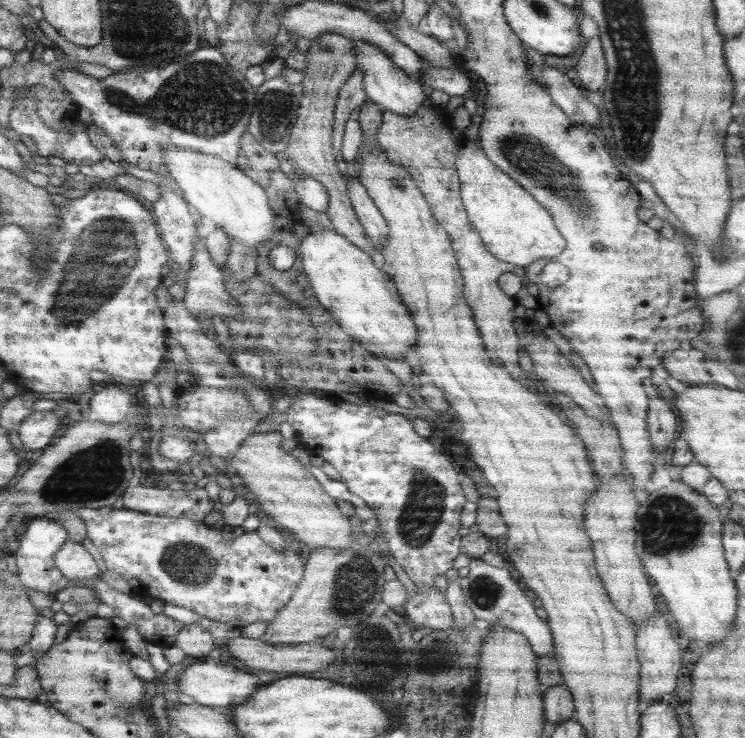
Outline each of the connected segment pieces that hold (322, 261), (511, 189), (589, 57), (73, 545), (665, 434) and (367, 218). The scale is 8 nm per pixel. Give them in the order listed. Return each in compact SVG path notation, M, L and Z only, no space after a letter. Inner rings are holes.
M320 226L310 227L310 233L301 238L296 252L302 258L302 273L308 276L308 282L310 282L315 297L330 312L341 330L350 334L352 340L367 348L378 358L404 360L404 352L408 352L410 346L414 344L416 328L414 328L414 322L410 320L408 308L402 304L401 296L393 280L386 276L382 269L374 266L374 260L370 254L363 252L338 232Z
M467 138L462 141L455 166L462 184L462 204L468 212L468 220L488 252L520 271L558 256L566 248L567 242L556 228L550 212L513 178L490 162L478 148L480 146L474 141Z
M599 37L587 41L572 72L586 90L593 92L604 87L607 81L607 62L604 55Z
M66 541L53 556L54 566L68 580L92 580L99 578L98 565L94 557L82 547L81 543Z
M649 388L650 402L648 403L647 429L650 440L655 446L655 451L660 455L662 452L670 452L670 444L676 438L678 420L672 412L672 408L658 395L656 388Z
M348 177L348 197L350 197L352 209L354 209L360 225L364 228L366 236L378 248L376 252L380 252L388 234L388 226L358 178Z

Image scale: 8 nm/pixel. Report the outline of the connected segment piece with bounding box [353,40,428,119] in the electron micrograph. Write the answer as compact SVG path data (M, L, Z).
M353 40L357 67L363 76L363 89L368 99L382 109L409 119L422 104L428 104L428 92L419 81L398 68L380 48L361 40Z

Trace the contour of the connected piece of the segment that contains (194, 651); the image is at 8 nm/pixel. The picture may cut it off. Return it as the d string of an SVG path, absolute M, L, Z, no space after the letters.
M200 623L184 624L175 640L178 648L181 648L187 656L193 657L214 653L217 643L208 629Z

